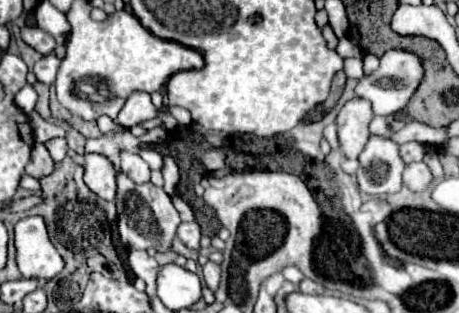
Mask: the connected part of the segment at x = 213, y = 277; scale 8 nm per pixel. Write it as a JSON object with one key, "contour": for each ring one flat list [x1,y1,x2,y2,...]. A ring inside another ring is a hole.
{"contour":[[208,260,208,262,204,264,202,272,204,272,204,280,206,280,208,288,210,288,210,290,216,290,216,288,218,288,218,282,220,282,220,266,218,266,216,262,210,262,210,260]]}

